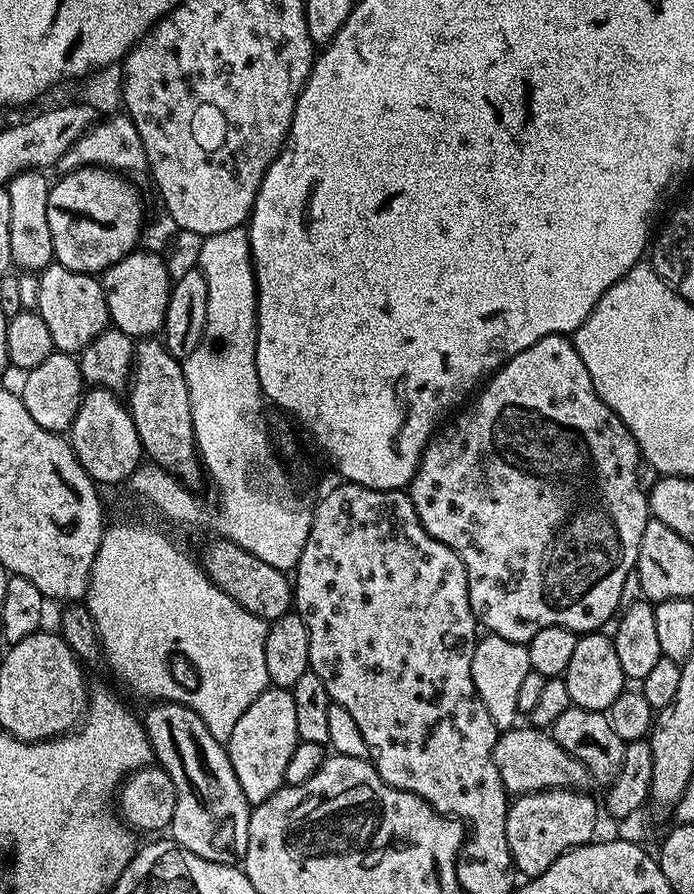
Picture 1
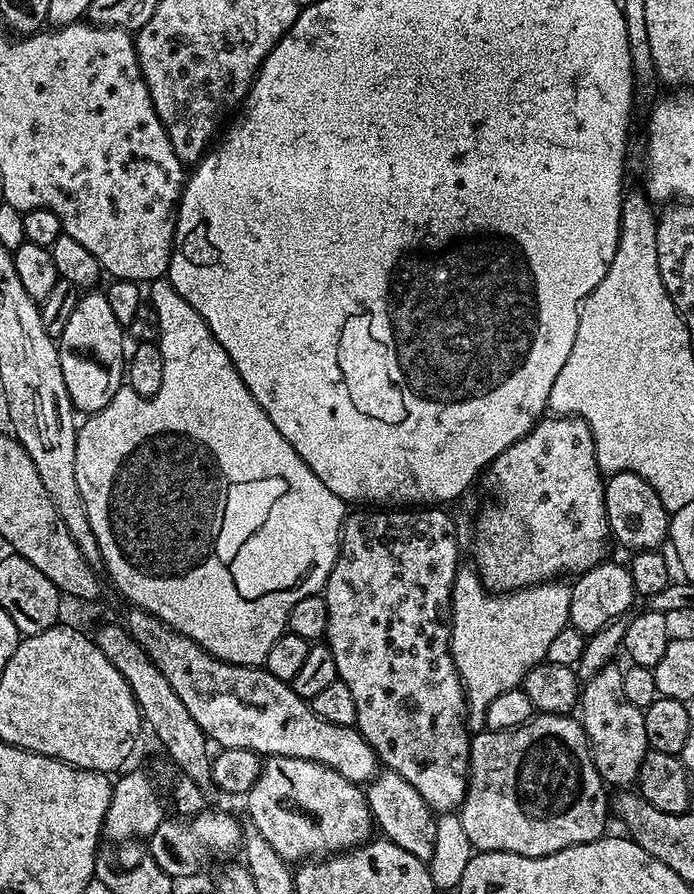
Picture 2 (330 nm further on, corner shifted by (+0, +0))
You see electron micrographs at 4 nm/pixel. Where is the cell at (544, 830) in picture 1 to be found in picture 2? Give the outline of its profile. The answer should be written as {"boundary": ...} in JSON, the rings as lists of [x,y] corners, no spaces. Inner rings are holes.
{"boundary":[[[547,714],[533,715],[527,724],[511,728],[505,732],[477,732],[471,737],[472,749],[470,750],[470,766],[468,767],[468,789],[464,795],[464,801],[460,804],[458,815],[462,827],[466,830],[466,838],[470,838],[473,849],[481,852],[509,852],[519,856],[549,856],[558,850],[566,850],[570,846],[578,846],[586,842],[594,842],[605,835],[608,824],[608,812],[610,816],[610,796],[604,793],[606,784],[599,776],[598,770],[592,761],[592,750],[588,742],[587,734],[579,719],[575,715],[549,716]]]}

